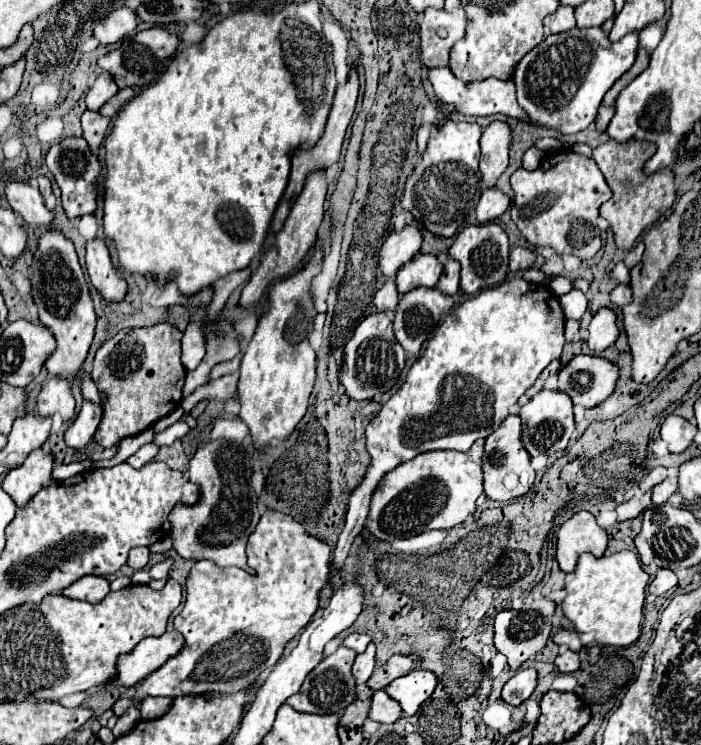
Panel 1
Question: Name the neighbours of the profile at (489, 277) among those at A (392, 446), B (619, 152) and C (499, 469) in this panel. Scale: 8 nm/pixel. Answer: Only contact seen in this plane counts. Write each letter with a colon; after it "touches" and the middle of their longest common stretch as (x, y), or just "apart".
A: touches (490, 285)
B: apart
C: apart

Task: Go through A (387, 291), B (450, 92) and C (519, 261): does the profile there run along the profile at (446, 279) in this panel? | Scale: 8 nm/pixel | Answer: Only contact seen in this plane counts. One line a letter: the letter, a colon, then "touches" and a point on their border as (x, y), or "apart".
A: apart
B: apart
C: apart

